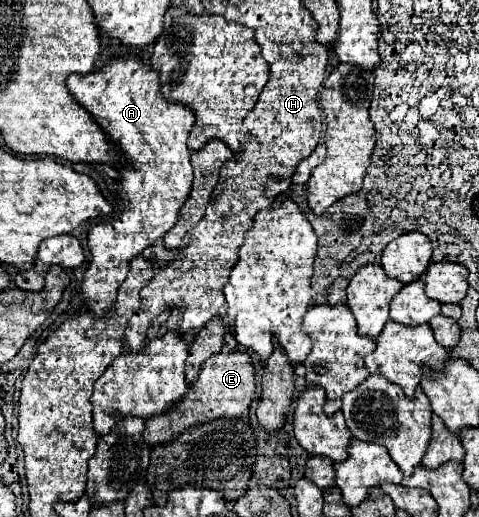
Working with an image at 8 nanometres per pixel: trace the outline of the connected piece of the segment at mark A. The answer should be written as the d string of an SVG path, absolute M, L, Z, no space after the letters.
M135 56L117 58L87 76L73 74L67 78L67 88L121 148L123 156L133 160L133 168L119 168L121 182L117 188L123 198L123 214L113 222L89 230L91 262L85 270L81 292L89 314L103 318L115 302L117 288L127 276L129 262L141 256L145 248L153 246L177 224L179 210L193 184L187 138L195 124L195 114L183 104L167 102L159 92L159 74Z

